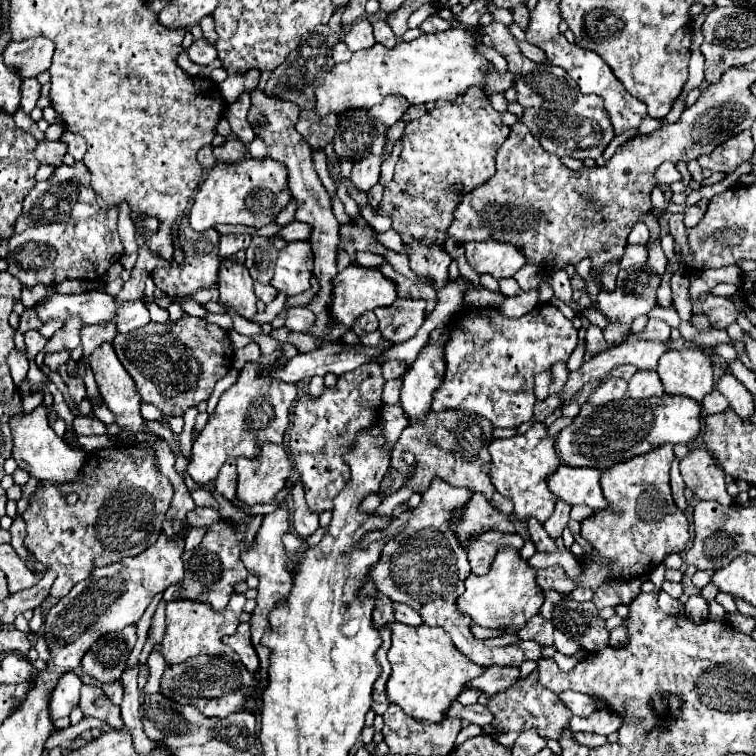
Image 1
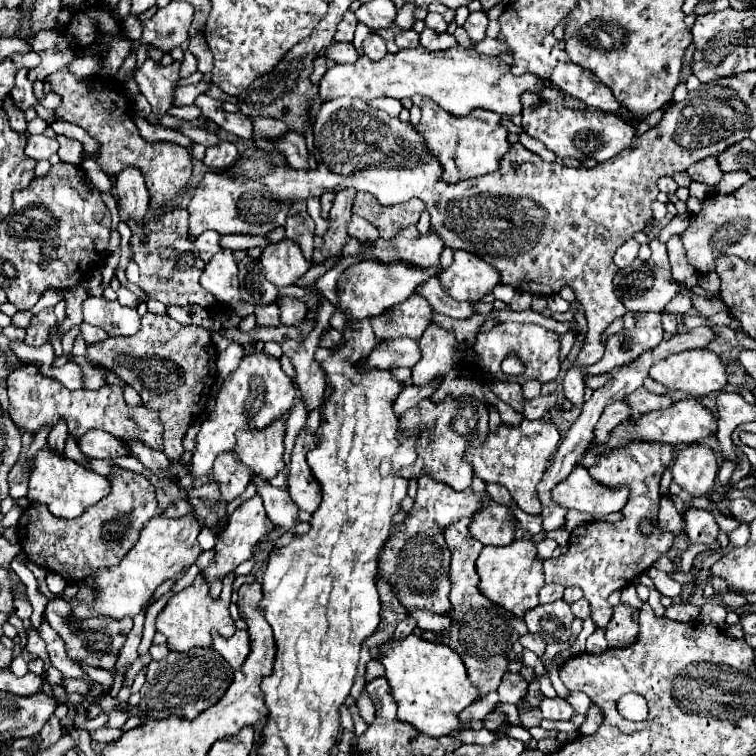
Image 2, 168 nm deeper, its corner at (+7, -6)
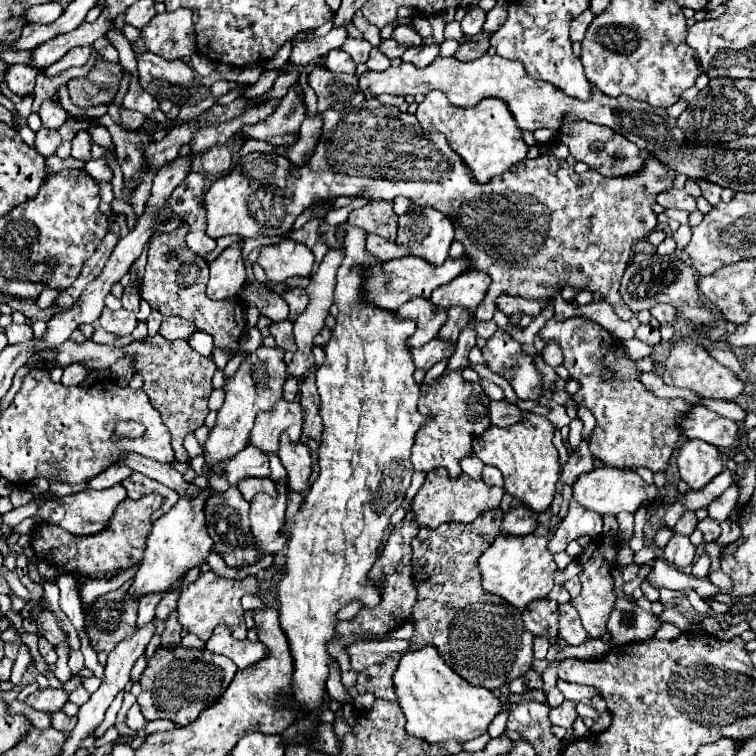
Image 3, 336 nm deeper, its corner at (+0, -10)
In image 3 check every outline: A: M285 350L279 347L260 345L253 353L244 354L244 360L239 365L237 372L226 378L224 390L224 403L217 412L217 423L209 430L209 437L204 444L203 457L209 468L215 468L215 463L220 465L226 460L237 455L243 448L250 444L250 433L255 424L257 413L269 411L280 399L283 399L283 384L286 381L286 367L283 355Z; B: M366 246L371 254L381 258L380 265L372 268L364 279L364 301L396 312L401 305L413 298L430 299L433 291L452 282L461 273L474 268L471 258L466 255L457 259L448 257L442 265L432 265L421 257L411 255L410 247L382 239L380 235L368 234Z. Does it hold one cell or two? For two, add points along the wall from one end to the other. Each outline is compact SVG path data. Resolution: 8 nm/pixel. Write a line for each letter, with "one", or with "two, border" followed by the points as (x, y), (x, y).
A: one
B: two, border (410, 255), (396, 258), (382, 262)

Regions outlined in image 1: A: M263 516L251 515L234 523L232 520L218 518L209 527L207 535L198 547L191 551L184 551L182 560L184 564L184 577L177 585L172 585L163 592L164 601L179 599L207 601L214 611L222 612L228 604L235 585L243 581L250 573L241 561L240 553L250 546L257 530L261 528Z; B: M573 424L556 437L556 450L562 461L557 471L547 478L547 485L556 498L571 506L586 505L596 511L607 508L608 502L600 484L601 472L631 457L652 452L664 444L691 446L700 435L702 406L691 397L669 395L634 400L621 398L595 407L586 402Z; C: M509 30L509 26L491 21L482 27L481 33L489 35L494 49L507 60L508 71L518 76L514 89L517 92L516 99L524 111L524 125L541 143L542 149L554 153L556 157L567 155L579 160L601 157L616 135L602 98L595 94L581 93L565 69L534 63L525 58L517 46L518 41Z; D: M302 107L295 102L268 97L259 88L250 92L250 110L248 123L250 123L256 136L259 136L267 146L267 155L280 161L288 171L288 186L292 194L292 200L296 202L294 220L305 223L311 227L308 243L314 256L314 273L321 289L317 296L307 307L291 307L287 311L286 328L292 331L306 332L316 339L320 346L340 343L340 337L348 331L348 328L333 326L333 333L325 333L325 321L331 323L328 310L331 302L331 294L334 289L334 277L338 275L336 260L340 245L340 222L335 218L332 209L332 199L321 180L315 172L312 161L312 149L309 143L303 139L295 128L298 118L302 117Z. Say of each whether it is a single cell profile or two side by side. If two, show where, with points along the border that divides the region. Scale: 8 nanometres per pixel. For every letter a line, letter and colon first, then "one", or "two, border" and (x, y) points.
A: one
B: two, border (562, 464), (594, 466), (600, 472)
C: one
D: two, border (308, 306), (314, 315), (314, 319), (307, 332)

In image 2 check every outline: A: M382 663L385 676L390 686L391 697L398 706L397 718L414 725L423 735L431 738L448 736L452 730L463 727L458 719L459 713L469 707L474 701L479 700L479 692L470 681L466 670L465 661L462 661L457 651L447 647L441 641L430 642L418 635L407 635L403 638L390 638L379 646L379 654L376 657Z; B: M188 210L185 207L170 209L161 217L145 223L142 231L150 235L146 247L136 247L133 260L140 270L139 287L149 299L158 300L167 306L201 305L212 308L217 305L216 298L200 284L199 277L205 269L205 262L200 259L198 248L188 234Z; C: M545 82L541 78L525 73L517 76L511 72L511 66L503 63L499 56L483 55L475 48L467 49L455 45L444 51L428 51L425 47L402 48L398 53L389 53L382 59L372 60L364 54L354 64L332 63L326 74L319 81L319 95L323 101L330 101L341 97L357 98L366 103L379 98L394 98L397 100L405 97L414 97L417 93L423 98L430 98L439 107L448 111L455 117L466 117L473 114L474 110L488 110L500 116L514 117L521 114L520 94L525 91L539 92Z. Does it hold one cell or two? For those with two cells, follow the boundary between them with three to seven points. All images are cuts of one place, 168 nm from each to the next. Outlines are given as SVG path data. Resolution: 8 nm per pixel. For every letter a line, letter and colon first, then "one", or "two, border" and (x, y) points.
A: one
B: one
C: one

